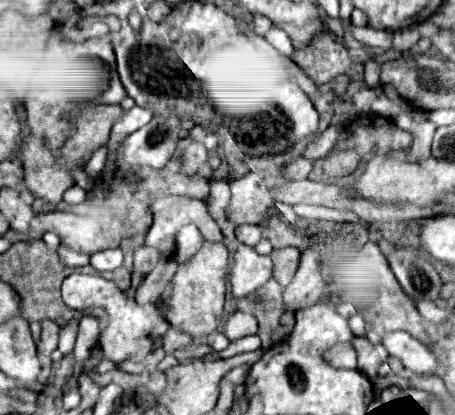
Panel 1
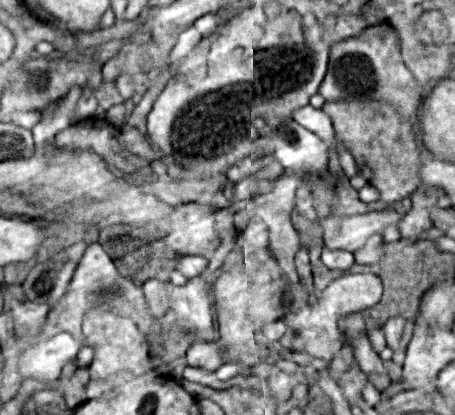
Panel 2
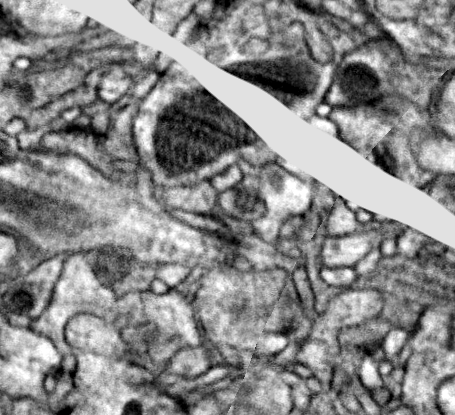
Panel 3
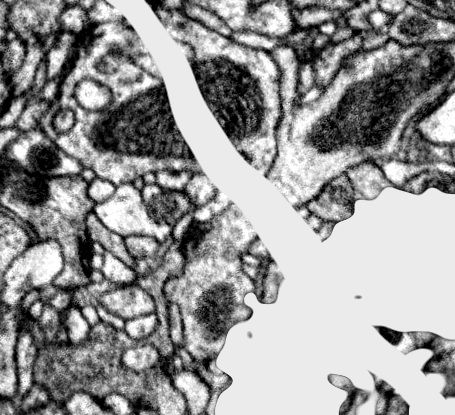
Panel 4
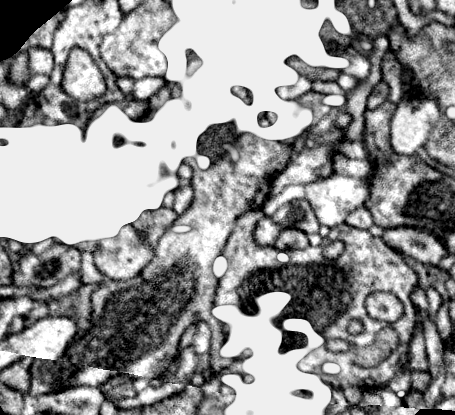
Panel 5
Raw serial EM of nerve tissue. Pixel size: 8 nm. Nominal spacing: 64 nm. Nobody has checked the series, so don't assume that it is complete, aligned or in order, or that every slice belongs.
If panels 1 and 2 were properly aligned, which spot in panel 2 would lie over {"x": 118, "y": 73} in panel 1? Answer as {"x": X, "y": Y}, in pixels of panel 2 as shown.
{"x": 325, "y": 72}

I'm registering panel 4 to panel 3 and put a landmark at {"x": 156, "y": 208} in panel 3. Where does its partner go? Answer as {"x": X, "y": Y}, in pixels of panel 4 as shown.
{"x": 279, "y": 154}

